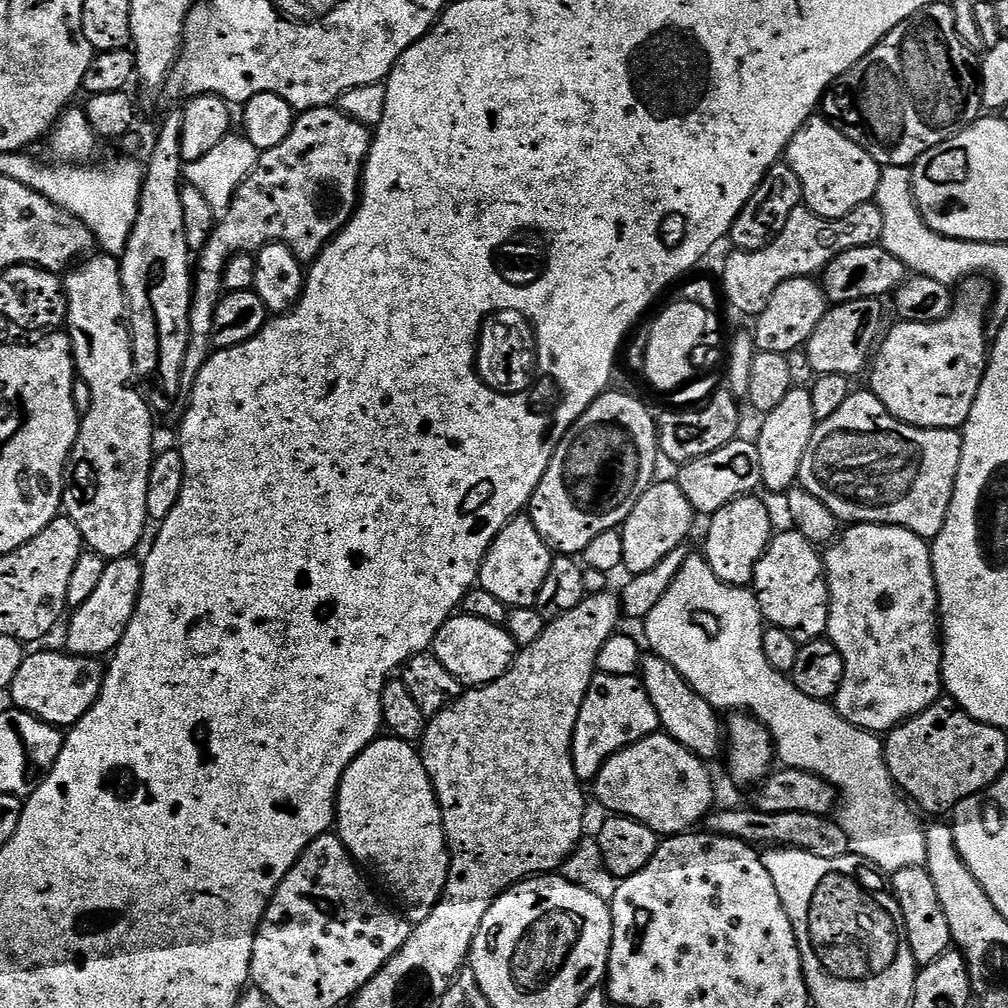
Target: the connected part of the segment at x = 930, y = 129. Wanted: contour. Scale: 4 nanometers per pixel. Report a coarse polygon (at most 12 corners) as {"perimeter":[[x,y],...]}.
{"perimeter":[[951,3],[903,20],[822,115],[908,168],[982,116]]}

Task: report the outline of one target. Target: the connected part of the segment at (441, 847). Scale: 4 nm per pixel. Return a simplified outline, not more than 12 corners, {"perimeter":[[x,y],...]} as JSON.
{"perimeter":[[409,741],[348,764],[335,831],[415,926],[448,881],[436,791]]}

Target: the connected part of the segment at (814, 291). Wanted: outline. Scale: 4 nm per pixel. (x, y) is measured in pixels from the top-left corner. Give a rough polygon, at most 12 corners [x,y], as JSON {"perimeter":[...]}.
{"perimeter":[[815,279],[774,290],[755,317],[756,351],[801,351],[830,301]]}

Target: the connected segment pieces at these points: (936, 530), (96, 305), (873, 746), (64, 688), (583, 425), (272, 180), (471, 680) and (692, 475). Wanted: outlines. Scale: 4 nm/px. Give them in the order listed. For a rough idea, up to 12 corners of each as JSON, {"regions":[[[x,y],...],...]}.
{"regions":[[[854,390],[819,421],[799,487],[853,524],[933,541],[963,435]],[[119,259],[63,277],[90,386],[64,474],[68,519],[105,561],[149,523],[152,419],[134,386]],[[682,562],[642,621],[717,710],[836,789],[851,855],[928,863],[884,740],[762,654],[751,587]],[[29,651],[15,707],[64,730],[94,706],[95,656]],[[602,395],[558,442],[532,521],[579,557],[657,479],[658,420]],[[309,108],[259,153],[194,260],[180,387],[212,347],[224,268],[320,257],[356,210],[370,132]],[[456,614],[431,651],[461,685],[502,678],[518,649],[507,627]],[[732,440],[681,463],[674,482],[711,518],[761,487],[758,450]]]}

